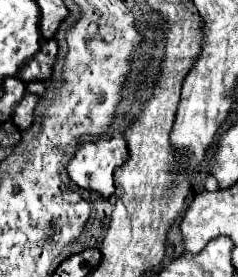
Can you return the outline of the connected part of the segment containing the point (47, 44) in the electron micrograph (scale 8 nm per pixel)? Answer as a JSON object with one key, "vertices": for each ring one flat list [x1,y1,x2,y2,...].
{"vertices":[[45,39,41,43,41,49,39,53,27,61,21,71,19,71,19,79,29,83,29,81,49,81,51,79,51,73,53,73,53,65,55,65,55,57,57,57,57,41,55,39]]}

